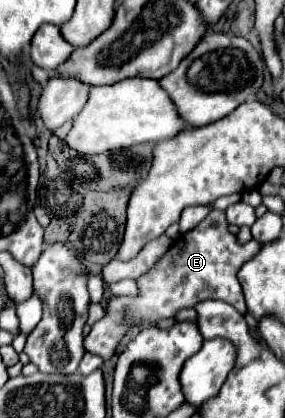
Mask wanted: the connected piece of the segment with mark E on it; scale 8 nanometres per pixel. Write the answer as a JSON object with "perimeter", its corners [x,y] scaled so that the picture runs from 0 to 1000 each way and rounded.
{"perimeter":[[[744,500],[737,514],[674,553],[646,557],[589,605],[526,644],[512,658],[484,667],[491,706],[484,711],[400,711],[379,725],[365,763],[323,778],[323,792],[295,806],[295,835],[309,844],[351,849],[358,859],[386,859],[407,844],[407,825],[428,801],[449,792],[449,778],[477,763],[554,768],[568,758],[611,758],[639,734],[681,734],[716,715],[772,715],[828,734],[842,749],[863,749],[856,706],[842,696],[842,677],[828,653],[919,586],[884,572],[863,586],[842,586],[828,567],[800,553],[800,533],[779,505]]]}

